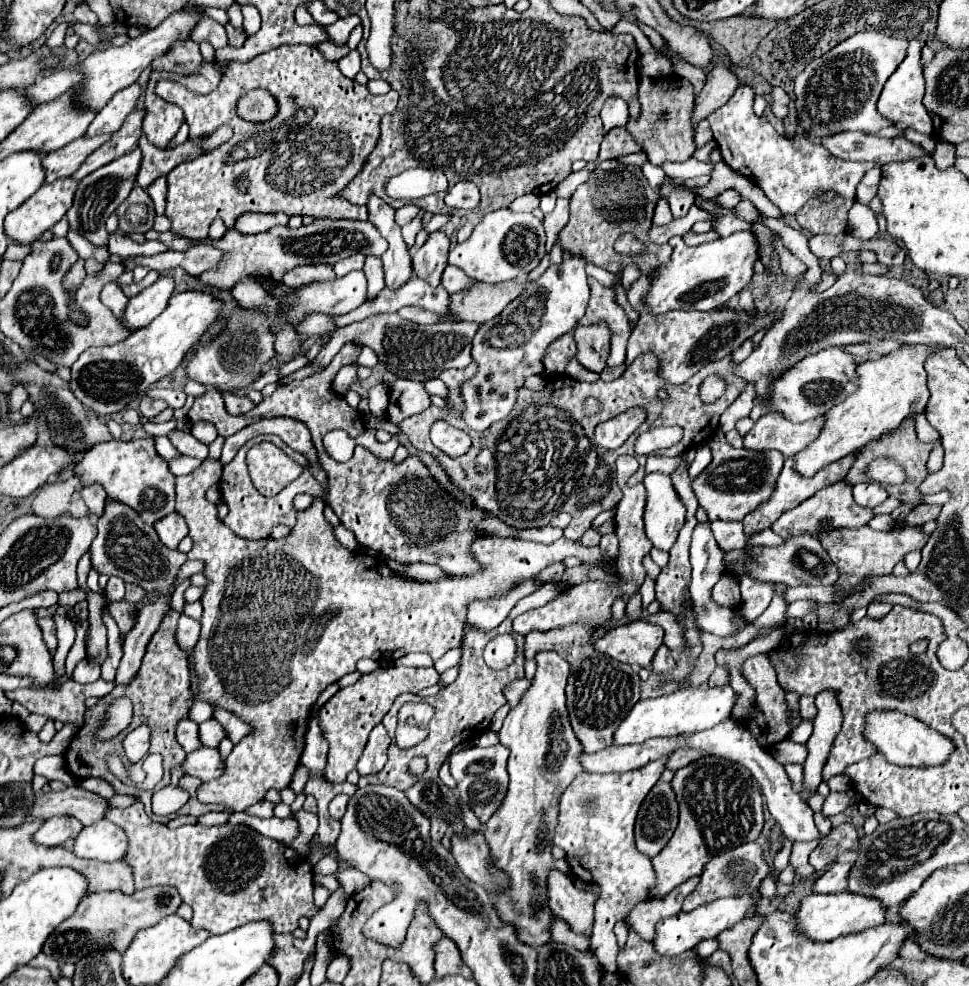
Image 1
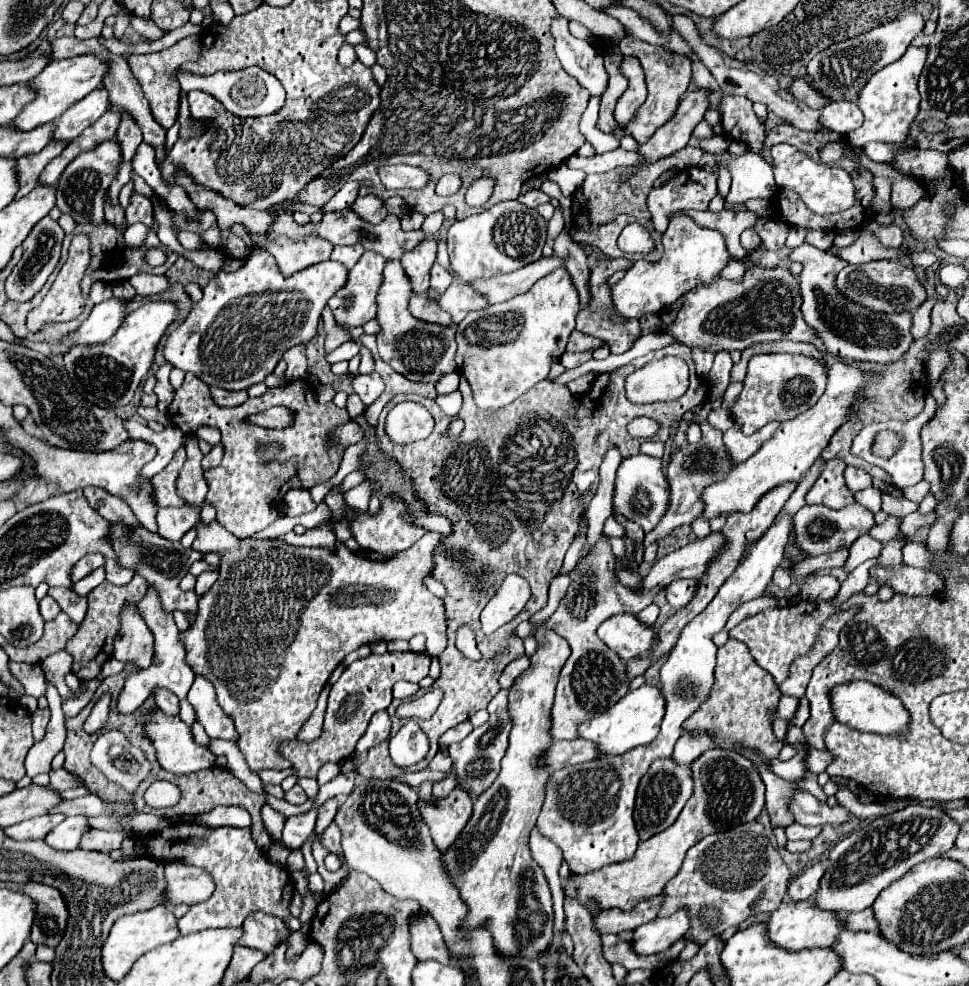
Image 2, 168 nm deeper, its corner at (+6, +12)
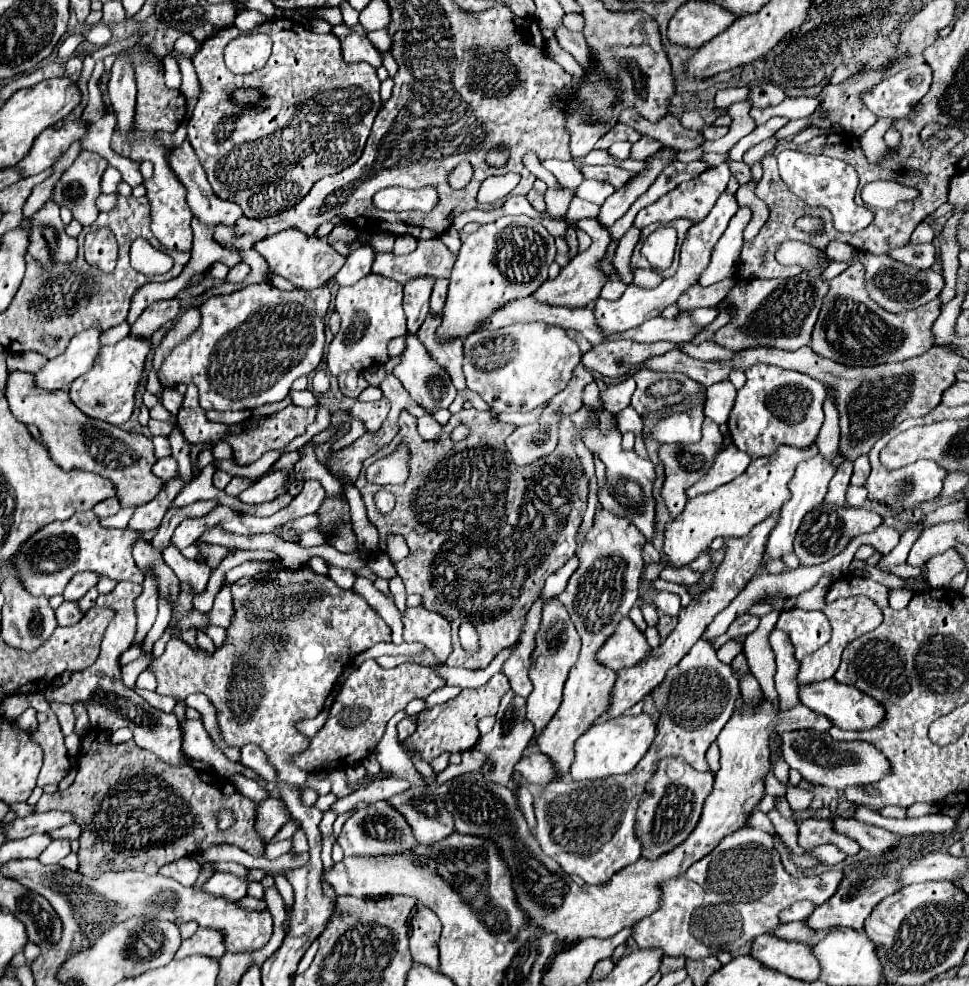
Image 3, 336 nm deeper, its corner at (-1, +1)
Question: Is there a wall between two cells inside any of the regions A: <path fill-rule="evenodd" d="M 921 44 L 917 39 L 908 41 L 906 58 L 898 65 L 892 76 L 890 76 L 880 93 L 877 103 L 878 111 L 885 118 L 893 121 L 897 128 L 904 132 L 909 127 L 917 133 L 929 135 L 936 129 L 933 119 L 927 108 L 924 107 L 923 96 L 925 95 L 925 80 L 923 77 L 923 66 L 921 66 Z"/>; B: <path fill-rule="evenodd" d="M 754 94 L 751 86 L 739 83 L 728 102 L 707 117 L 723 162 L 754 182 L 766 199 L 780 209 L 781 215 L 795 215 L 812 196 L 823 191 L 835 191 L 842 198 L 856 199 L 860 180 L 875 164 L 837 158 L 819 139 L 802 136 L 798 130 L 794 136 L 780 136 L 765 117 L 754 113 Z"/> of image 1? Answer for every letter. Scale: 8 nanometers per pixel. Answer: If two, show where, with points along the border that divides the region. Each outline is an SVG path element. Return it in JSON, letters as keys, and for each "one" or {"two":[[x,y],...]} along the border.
{"A":"one","B":"one"}

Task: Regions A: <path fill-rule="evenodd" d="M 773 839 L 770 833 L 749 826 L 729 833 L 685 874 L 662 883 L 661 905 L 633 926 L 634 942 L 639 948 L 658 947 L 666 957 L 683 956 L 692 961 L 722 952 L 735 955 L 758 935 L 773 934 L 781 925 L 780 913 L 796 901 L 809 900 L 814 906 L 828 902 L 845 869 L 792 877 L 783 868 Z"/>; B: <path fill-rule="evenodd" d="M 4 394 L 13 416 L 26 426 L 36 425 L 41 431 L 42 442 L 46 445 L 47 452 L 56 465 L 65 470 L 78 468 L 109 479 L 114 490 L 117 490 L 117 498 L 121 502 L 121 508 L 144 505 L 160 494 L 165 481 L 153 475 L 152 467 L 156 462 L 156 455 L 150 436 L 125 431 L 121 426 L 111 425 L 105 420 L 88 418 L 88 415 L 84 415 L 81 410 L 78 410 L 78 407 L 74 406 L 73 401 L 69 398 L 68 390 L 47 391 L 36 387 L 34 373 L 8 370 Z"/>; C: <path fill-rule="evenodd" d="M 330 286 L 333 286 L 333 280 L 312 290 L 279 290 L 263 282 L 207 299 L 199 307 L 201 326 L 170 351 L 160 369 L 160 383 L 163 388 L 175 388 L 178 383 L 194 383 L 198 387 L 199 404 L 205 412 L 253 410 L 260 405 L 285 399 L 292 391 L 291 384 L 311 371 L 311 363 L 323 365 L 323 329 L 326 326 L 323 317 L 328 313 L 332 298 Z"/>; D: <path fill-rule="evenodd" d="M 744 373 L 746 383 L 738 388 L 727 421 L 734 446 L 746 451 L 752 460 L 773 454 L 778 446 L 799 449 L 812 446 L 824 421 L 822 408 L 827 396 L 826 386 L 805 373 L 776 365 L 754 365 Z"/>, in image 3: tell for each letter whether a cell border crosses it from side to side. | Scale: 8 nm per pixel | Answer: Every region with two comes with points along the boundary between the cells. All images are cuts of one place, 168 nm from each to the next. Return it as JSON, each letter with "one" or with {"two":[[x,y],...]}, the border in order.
{"A":"one","B":"one","C":"one","D":"one"}

